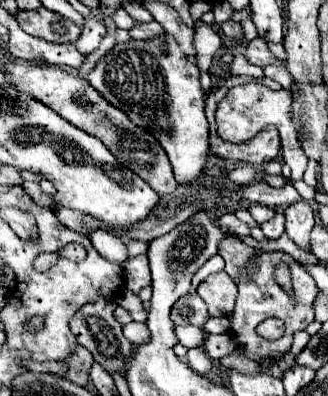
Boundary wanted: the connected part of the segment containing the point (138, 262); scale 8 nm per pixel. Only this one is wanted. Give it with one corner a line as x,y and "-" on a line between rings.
135,256
125,262
125,286
133,294
139,294
145,286
151,286
151,270
147,256

